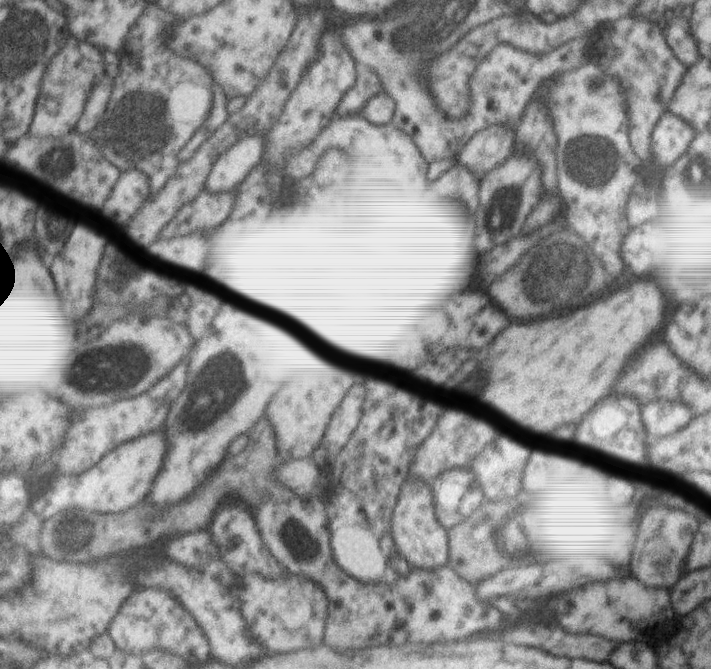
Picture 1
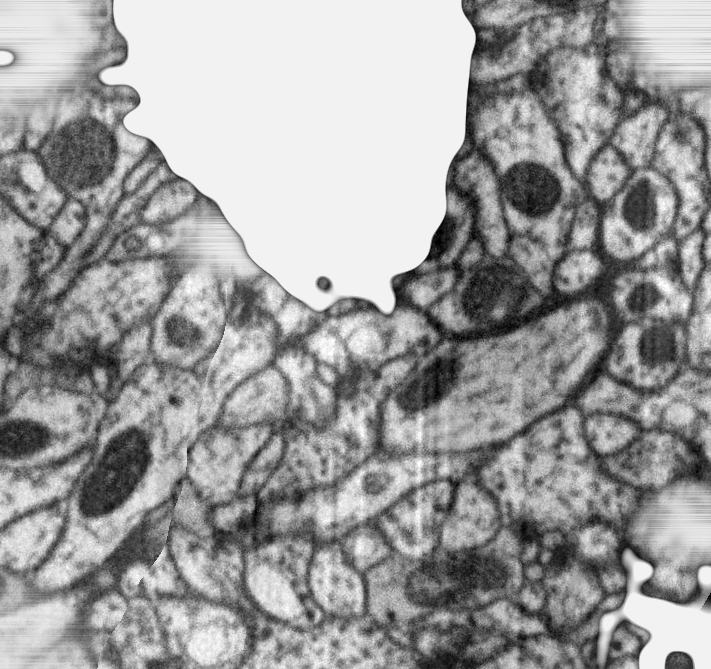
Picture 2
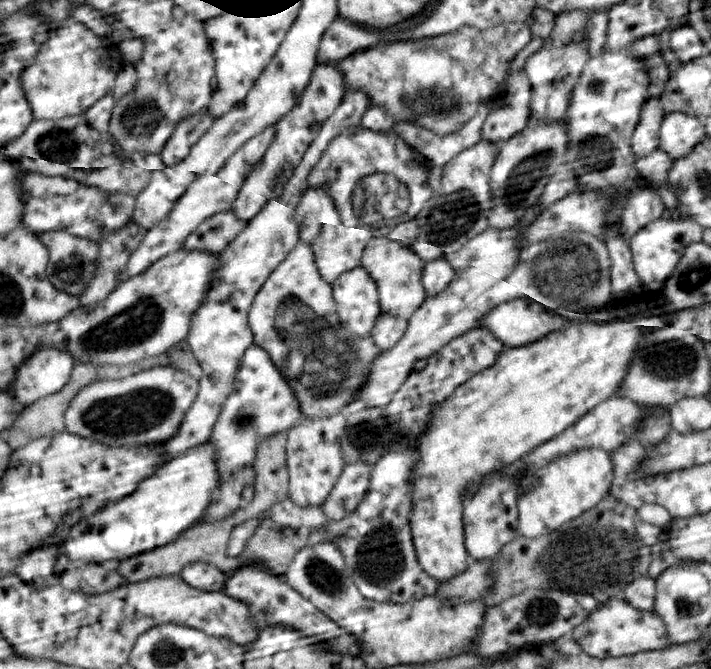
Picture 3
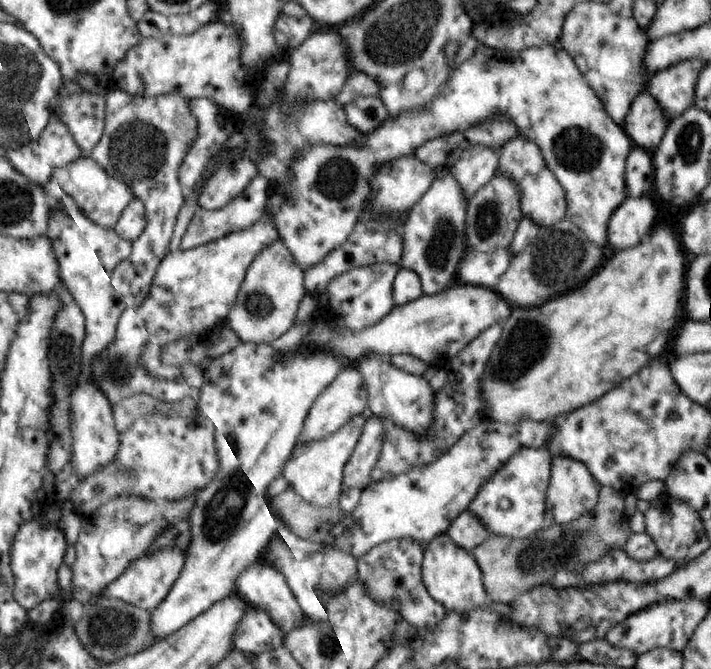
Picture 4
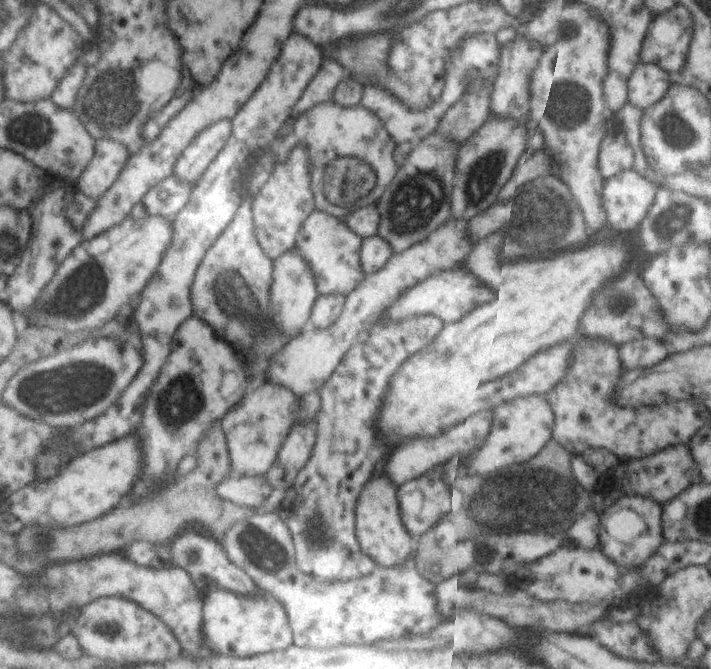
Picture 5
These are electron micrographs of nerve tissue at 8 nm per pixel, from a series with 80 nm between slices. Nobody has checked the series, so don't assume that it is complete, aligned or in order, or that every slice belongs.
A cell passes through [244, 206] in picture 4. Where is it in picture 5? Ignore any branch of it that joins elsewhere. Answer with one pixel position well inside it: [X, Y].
[168, 199]

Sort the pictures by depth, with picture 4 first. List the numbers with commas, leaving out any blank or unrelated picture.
4, 2, 1, 5, 3

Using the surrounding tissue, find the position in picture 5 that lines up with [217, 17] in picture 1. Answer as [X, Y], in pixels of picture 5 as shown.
[183, 0]

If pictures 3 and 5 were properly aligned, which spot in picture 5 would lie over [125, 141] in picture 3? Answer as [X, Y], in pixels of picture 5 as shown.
[96, 123]

